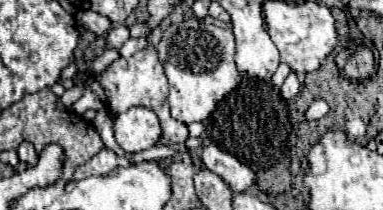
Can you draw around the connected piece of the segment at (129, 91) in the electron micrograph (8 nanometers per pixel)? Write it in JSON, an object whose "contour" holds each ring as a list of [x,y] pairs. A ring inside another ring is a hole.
{"contour":[[[147,48],[143,52],[133,54],[131,58],[119,58],[113,64],[109,64],[109,68],[97,76],[105,96],[107,96],[107,108],[113,116],[127,112],[131,106],[143,106],[149,108],[157,114],[159,122],[161,122],[161,130],[163,130],[163,138],[169,140],[171,144],[183,144],[189,136],[187,126],[183,122],[177,122],[171,118],[169,108],[167,108],[167,78],[163,72],[163,64],[157,58],[157,50],[155,48]]]}

